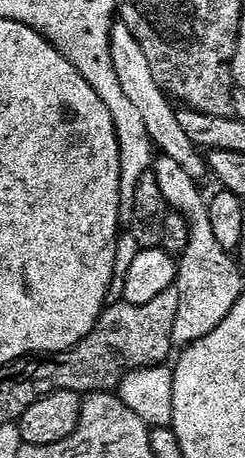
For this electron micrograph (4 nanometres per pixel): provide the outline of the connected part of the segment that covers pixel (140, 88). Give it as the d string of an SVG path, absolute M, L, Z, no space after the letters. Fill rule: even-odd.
M120 20L114 21L111 32L111 64L115 64L115 76L119 76L119 84L123 92L135 104L135 109L143 116L143 124L147 124L147 132L151 136L154 147L164 157L175 160L183 172L193 179L201 180L207 174L207 162L202 151L191 142L190 137L179 128L176 120L177 110L171 103L166 91L162 90L160 84L151 76L151 64L147 64L147 56L143 53L143 47L139 40L131 36L131 28ZM173 105L173 107L171 106Z

